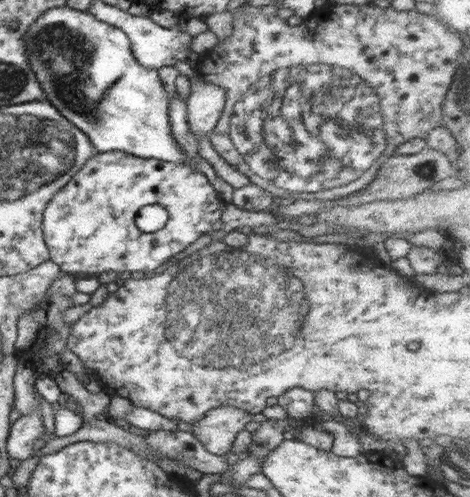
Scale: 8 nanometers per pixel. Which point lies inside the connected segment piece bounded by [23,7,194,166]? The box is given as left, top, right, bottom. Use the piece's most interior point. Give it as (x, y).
(125, 109)

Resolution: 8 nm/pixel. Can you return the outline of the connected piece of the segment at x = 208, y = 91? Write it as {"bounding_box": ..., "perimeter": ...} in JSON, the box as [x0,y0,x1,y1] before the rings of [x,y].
{"bounding_box":[189,80,226,140],"perimeter":[[[190,80],[189,128],[198,140],[212,132],[226,104],[226,91],[205,80]]]}

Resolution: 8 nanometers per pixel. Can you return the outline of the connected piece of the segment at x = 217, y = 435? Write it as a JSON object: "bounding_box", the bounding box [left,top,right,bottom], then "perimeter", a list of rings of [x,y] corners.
{"bounding_box":[192,406,254,455],"perimeter":[[[218,406],[192,425],[192,434],[208,452],[224,455],[233,447],[238,432],[244,431],[251,420],[254,416],[245,410]]]}

